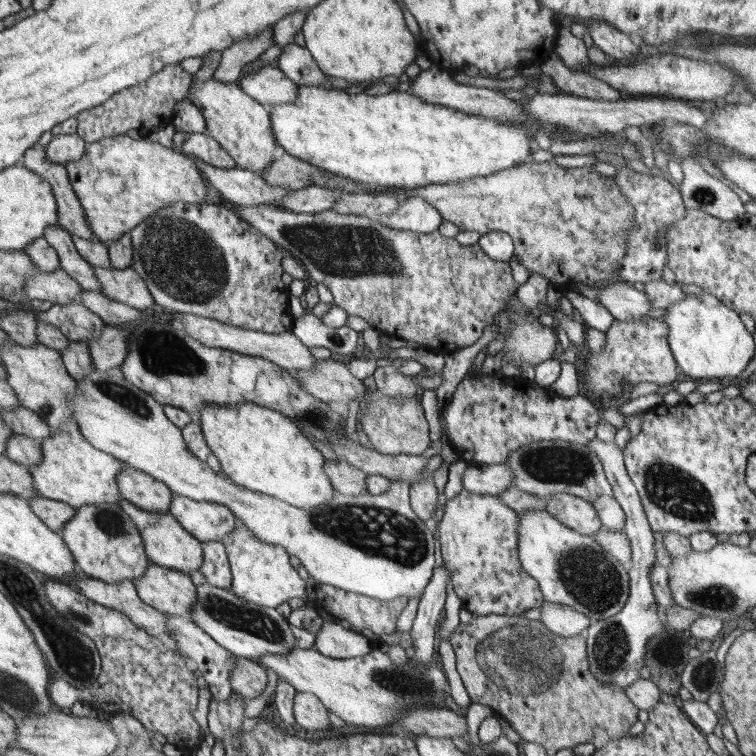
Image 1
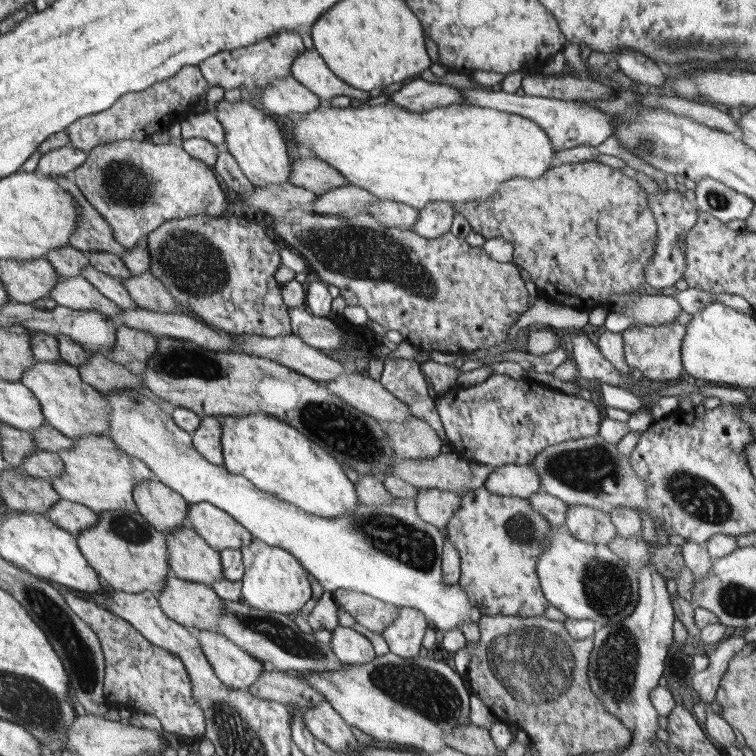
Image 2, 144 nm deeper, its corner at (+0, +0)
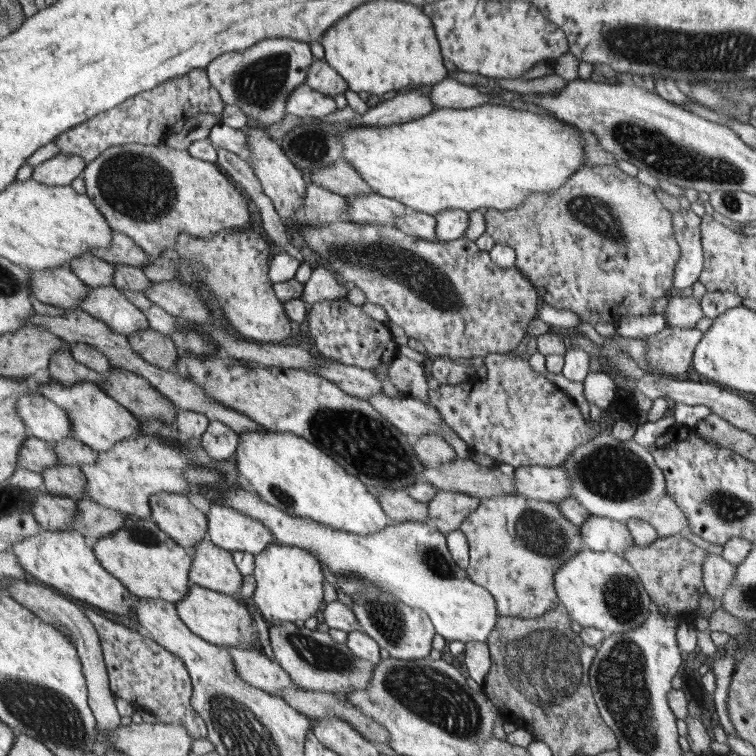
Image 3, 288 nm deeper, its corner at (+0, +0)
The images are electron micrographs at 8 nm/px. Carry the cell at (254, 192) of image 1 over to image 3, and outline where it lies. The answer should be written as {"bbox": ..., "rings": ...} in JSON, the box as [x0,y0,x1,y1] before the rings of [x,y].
{"bbox":[295,182,349,226],"rings":[[[309,182],[307,194],[303,200],[305,200],[305,208],[295,214],[295,220],[299,224],[315,226],[315,224],[347,220],[343,218],[343,214],[349,208],[349,200],[341,194],[329,192],[327,188]]]}

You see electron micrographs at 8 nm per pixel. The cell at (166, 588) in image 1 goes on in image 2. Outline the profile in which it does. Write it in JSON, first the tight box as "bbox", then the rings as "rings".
{"bbox":[157,572,223,632],"rings":[[[169,572],[165,590],[157,594],[161,610],[177,624],[185,628],[193,626],[199,630],[217,632],[221,614],[223,614],[223,600],[211,590],[211,586],[187,582],[177,578]]]}

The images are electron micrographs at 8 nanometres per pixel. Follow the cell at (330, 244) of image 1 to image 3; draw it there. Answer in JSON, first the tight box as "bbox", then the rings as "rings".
{"bbox":[297,220,537,358],"rings":[[[339,220],[339,222],[327,222],[327,224],[315,224],[315,226],[299,226],[297,234],[303,238],[303,242],[307,242],[307,248],[313,250],[319,256],[321,266],[325,266],[327,270],[331,270],[333,274],[341,274],[343,282],[347,284],[355,284],[355,288],[359,288],[365,294],[365,304],[375,304],[381,306],[387,312],[387,326],[397,324],[399,328],[403,328],[407,338],[415,338],[425,346],[425,354],[429,358],[485,358],[489,354],[507,354],[515,348],[519,348],[525,342],[525,328],[529,324],[529,320],[533,320],[533,316],[537,314],[537,290],[527,282],[525,276],[519,274],[517,268],[511,270],[501,270],[499,266],[495,266],[489,258],[489,254],[477,250],[475,242],[467,240],[467,238],[459,238],[453,242],[427,242],[427,240],[419,240],[413,236],[407,236],[403,232],[399,232],[397,228],[393,228],[391,224],[371,224],[371,222],[349,222],[349,220]]]}

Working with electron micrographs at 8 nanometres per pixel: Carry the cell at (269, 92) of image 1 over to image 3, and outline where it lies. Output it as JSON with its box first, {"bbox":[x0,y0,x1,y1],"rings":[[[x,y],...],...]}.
{"bbox":[287,84,337,118],"rings":[[[307,84],[293,90],[287,98],[287,114],[303,118],[323,118],[337,110],[333,98],[309,88]]]}

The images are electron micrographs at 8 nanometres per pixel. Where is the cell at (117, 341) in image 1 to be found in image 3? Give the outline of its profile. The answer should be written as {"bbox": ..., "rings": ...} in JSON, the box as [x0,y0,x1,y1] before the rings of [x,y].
{"bbox":[129,330,179,372],"rings":[[[139,330],[129,338],[131,348],[135,350],[135,354],[145,360],[147,364],[153,364],[155,368],[161,368],[165,372],[173,372],[175,364],[177,364],[177,352],[179,348],[173,344],[171,338],[167,338],[165,334],[159,334],[155,330]]]}

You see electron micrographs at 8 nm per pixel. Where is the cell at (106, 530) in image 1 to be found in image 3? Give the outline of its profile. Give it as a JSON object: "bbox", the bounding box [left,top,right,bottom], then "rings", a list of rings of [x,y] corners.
{"bbox":[89,516,193,604],"rings":[[[129,516],[123,528],[105,536],[103,540],[91,540],[89,546],[93,548],[101,566],[119,578],[119,582],[123,582],[123,586],[127,586],[127,590],[137,598],[159,598],[175,604],[181,602],[191,588],[189,572],[193,556],[183,546],[175,544],[159,526],[147,522],[145,518]]]}

